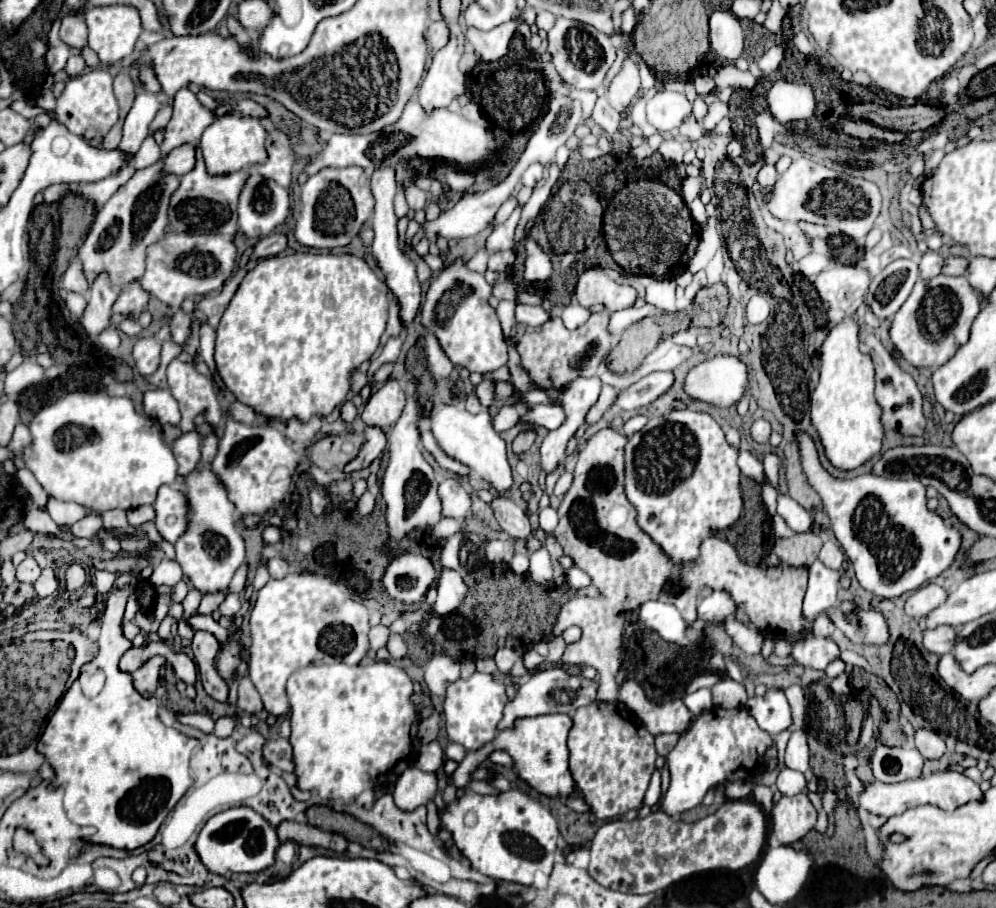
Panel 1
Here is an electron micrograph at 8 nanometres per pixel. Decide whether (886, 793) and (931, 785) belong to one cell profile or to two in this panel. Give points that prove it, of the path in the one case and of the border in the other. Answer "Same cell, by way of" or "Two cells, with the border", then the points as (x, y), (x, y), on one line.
Same cell, by way of (908, 793)

